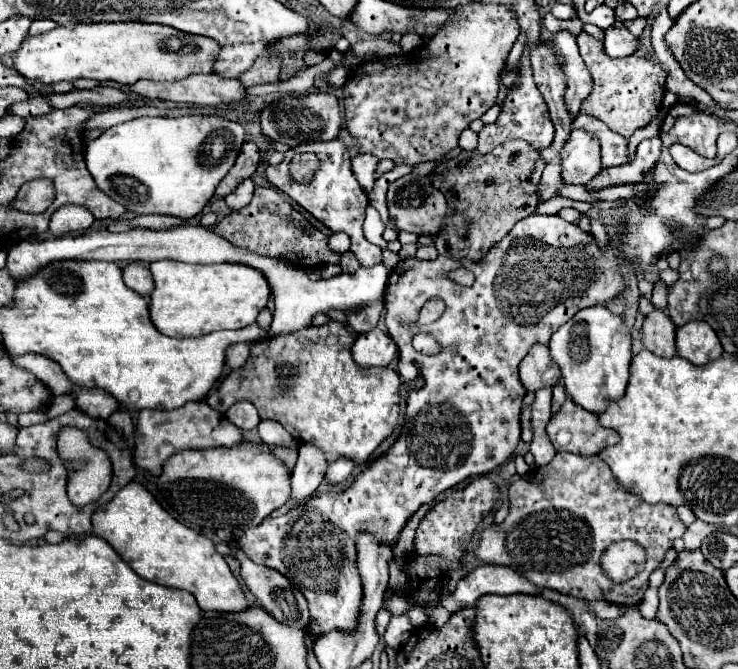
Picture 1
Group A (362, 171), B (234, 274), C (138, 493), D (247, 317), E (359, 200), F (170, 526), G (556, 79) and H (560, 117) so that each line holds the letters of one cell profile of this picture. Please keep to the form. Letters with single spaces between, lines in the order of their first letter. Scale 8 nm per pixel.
A
B D
C F
E
G H

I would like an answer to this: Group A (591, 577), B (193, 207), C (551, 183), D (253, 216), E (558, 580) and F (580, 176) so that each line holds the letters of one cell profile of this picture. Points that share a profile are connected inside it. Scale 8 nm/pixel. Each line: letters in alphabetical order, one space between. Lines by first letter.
A E
B
C
D
F

